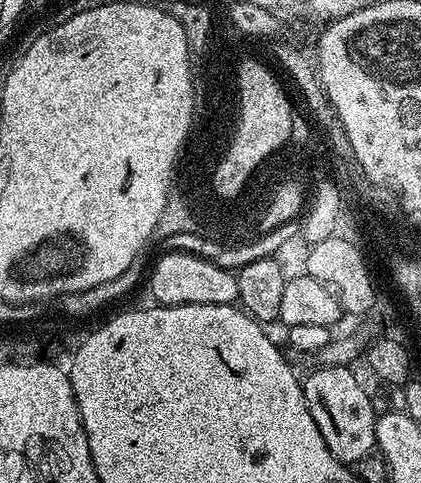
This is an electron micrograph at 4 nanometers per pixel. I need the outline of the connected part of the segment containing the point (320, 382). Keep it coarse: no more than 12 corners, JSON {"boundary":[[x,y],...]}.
{"boundary":[[352,367],[303,380],[307,410],[346,466],[377,446],[378,409]]}

